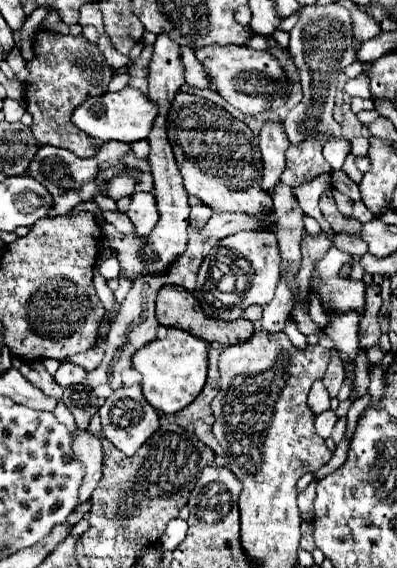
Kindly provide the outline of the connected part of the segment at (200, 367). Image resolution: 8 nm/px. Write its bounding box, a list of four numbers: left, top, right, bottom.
[132,329,208,413]

